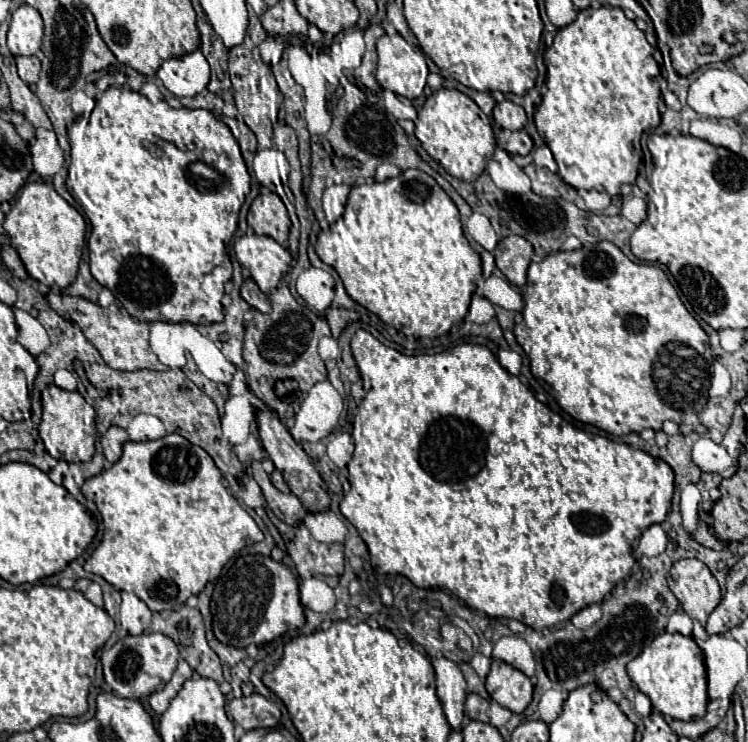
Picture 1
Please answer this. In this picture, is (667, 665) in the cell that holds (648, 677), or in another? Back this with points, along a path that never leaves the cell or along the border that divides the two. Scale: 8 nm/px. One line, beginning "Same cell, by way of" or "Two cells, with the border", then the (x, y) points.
Same cell, by way of (642, 665)

